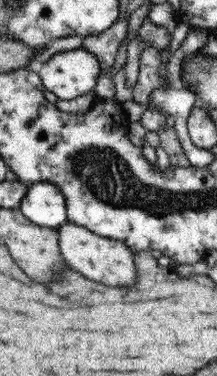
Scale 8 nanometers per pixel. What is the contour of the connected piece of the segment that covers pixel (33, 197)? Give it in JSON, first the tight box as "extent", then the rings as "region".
{"extent":[19,182,68,229],"region":[[[49,182],[28,184],[19,208],[37,226],[57,229],[68,222],[65,197],[58,186]]]}

